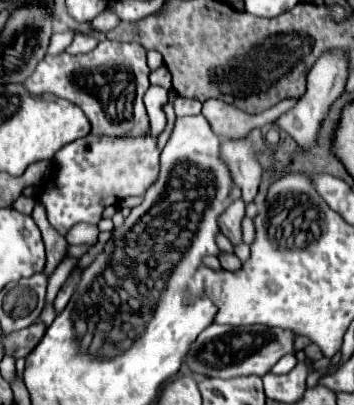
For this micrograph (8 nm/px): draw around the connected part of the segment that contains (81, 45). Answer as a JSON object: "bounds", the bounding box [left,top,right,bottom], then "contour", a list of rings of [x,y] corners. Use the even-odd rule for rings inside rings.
{"bounds":[65,33,99,53],"contour":[[[77,33],[73,43],[65,49],[67,53],[89,53],[93,51],[93,47],[97,47],[99,39],[93,37],[93,35],[87,35],[87,33]]]}

